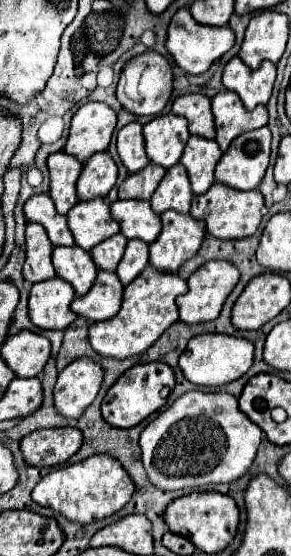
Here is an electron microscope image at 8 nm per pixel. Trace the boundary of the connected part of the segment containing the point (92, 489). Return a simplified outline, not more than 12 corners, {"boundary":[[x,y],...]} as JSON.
{"boundary":[[107,454],[49,472],[31,498],[87,526],[135,486]]}

